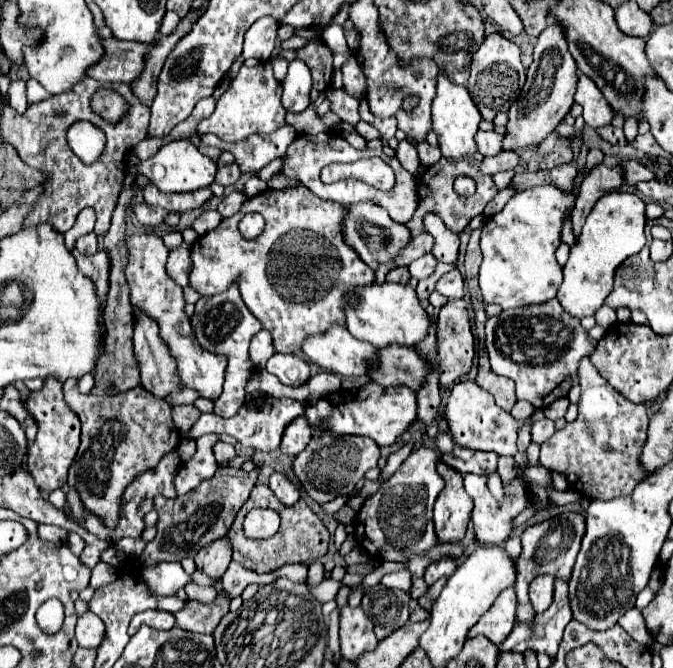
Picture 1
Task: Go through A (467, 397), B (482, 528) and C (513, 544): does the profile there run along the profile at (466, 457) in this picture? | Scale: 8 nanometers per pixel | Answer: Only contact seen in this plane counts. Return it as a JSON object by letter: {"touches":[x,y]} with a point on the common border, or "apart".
{"A":{"touches":[477,450]},"B":{"touches":[475,473]},"C":"apart"}

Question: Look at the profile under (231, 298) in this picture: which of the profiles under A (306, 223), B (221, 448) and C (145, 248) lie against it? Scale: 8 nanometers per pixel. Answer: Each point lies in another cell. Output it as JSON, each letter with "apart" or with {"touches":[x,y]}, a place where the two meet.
{"A":{"touches":[247,306]},"B":"apart","C":{"touches":[211,352]}}

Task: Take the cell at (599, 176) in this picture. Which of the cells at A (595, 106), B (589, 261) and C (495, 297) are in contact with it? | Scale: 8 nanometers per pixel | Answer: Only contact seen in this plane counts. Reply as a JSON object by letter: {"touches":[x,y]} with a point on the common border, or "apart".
{"A":"apart","B":{"touches":[593,207]},"C":{"touches":[574,198]}}

